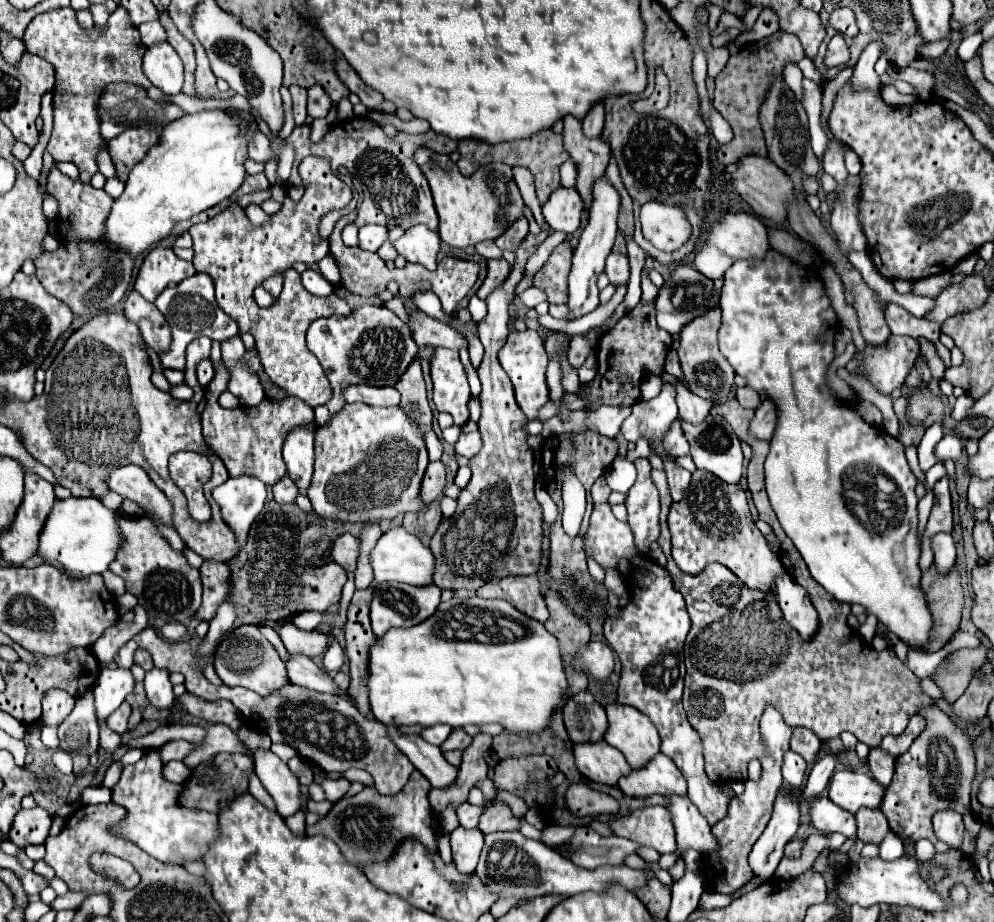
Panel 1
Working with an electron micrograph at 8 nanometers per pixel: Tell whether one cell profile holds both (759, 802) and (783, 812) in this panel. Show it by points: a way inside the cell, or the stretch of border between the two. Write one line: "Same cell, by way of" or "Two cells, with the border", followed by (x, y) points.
Two cells, with the border (756, 875), (749, 864), (749, 854), (771, 819), (777, 792), (784, 783)

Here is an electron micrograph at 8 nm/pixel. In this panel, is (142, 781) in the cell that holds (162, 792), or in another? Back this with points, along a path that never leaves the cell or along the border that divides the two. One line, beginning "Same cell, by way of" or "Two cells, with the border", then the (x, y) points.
Same cell, by way of (151, 791)

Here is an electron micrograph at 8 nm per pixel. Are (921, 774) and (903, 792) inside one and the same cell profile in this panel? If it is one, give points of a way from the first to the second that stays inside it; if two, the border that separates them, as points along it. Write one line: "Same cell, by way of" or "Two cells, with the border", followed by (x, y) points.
Same cell, by way of (910, 782)

